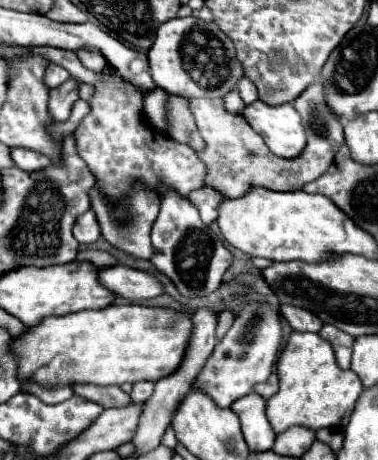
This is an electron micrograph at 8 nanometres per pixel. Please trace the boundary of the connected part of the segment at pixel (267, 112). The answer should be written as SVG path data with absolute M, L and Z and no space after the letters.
M256 101L244 109L244 119L264 137L270 151L278 157L298 157L306 147L306 131L292 105L272 107Z

